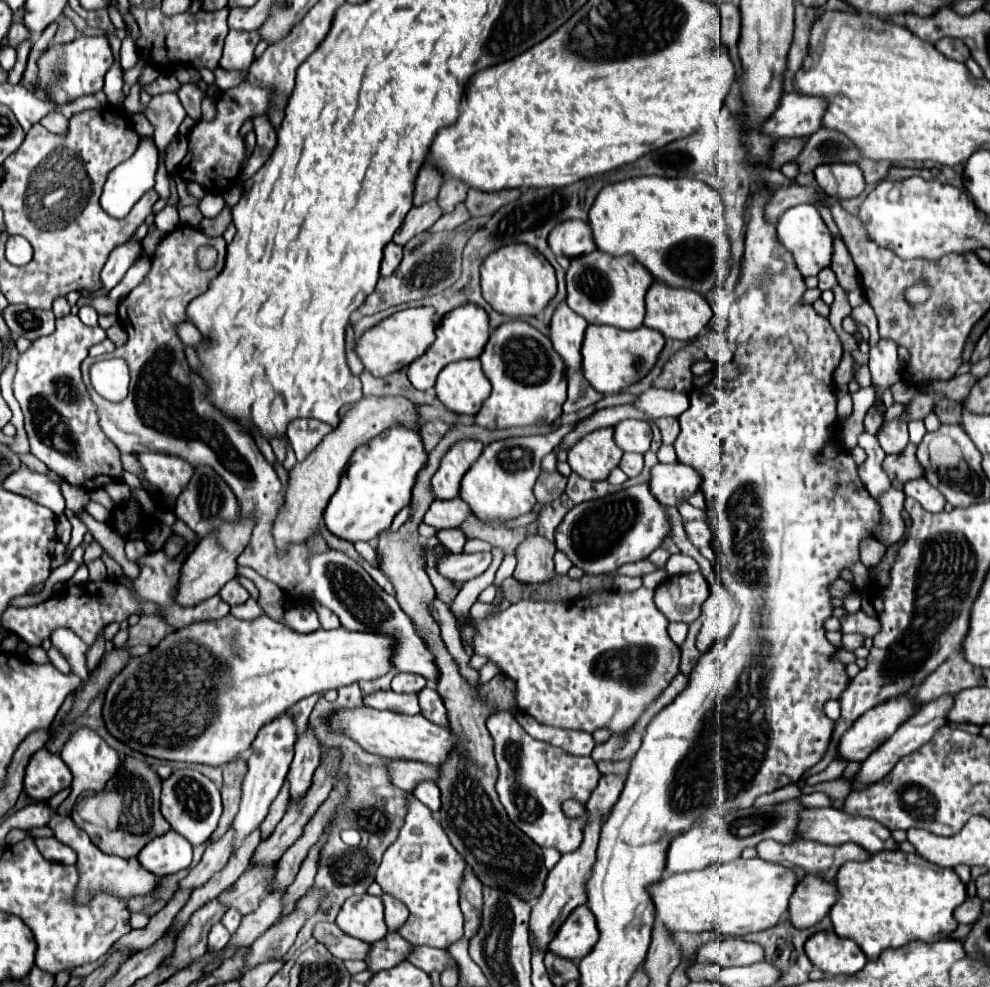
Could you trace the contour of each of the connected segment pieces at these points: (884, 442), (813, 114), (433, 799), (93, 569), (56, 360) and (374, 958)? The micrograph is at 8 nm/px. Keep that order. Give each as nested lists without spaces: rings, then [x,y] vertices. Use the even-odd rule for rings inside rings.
[[[900,419],[890,421],[888,425],[884,425],[884,431],[878,437],[882,449],[886,453],[902,453],[904,447],[908,445],[908,427],[906,423],[902,423]]]
[[[786,93],[776,113],[762,125],[762,131],[772,137],[808,137],[822,127],[826,107],[822,97]]]
[[[426,781],[426,783],[420,783],[414,791],[414,797],[418,801],[422,801],[432,813],[438,813],[440,811],[440,789],[436,783],[432,781]]]
[[[94,559],[88,563],[88,571],[90,571],[90,579],[92,581],[102,581],[106,579],[106,567],[102,563],[102,559]]]
[[[70,313],[62,319],[56,319],[56,331],[52,335],[32,341],[32,345],[24,353],[20,353],[18,371],[12,383],[14,397],[24,413],[24,427],[30,439],[32,453],[40,461],[44,461],[50,467],[50,471],[54,471],[58,477],[66,479],[72,485],[80,485],[88,491],[106,487],[110,483],[118,483],[122,481],[124,475],[120,451],[100,429],[96,405],[92,403],[80,375],[80,363],[88,357],[88,349],[104,339],[106,331],[102,327],[88,327],[80,321],[78,315]],[[70,389],[72,389],[72,399],[70,399]],[[56,419],[62,421],[68,431],[68,439],[72,443],[70,453],[58,451],[52,445]]]
[[[388,933],[382,941],[376,941],[372,945],[372,951],[366,959],[370,971],[380,971],[380,969],[392,969],[398,963],[406,961],[406,955],[412,953],[412,945],[404,941],[398,933]]]

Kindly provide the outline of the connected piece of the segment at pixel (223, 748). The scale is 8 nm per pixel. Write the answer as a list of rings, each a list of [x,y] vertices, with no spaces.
[[[266,613],[252,621],[242,621],[234,615],[216,621],[196,621],[164,637],[146,655],[128,661],[126,669],[112,679],[106,691],[104,723],[116,739],[144,755],[218,767],[248,751],[260,727],[286,713],[300,699],[386,675],[392,669],[394,647],[394,637],[386,633],[346,631],[344,627],[302,635],[270,619]]]

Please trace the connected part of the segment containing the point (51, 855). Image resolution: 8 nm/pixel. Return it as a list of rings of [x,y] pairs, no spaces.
[[[56,837],[50,839],[34,839],[38,851],[42,853],[44,859],[64,863],[64,865],[74,865],[76,863],[76,853],[68,845],[62,845]]]

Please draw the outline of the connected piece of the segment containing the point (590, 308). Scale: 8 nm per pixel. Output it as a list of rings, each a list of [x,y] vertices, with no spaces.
[[[596,249],[590,255],[582,255],[570,261],[570,269],[566,271],[566,303],[588,323],[612,325],[618,329],[638,329],[644,317],[644,295],[652,281],[654,277],[650,271],[632,255],[612,257]]]

